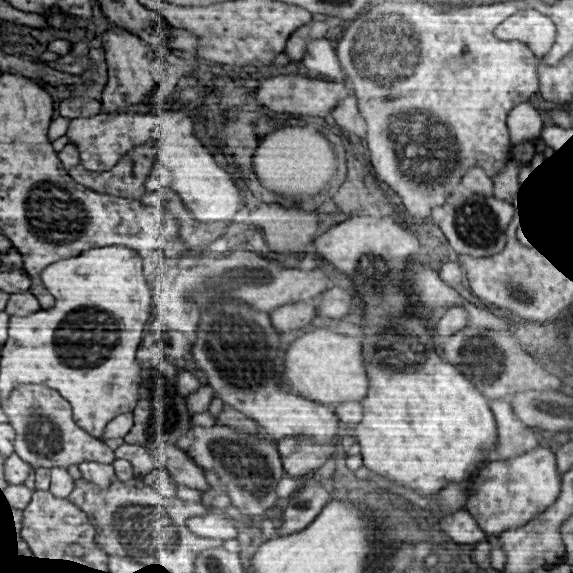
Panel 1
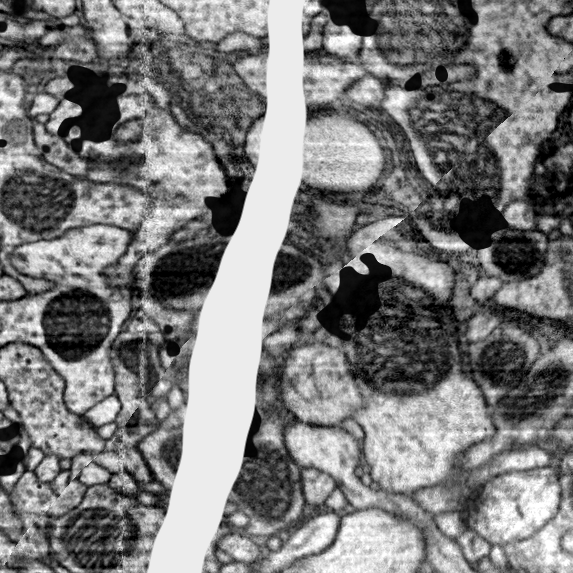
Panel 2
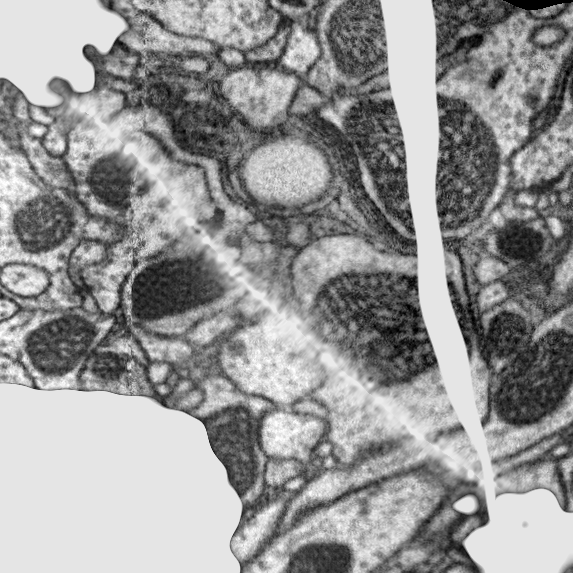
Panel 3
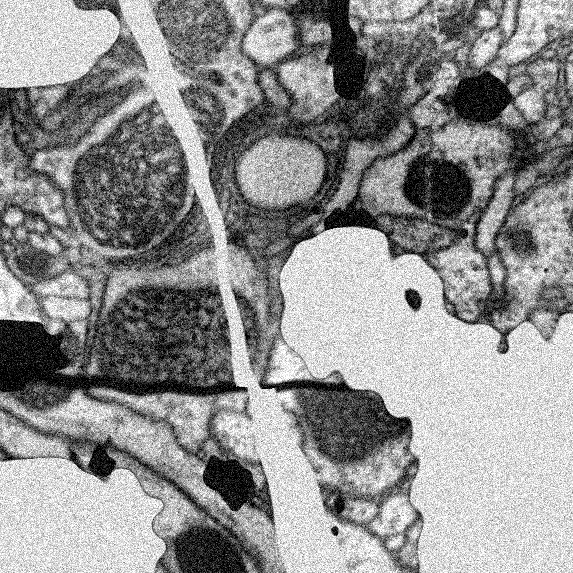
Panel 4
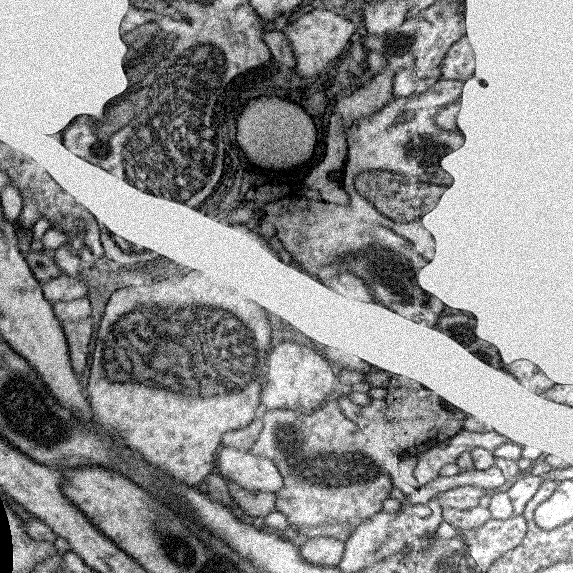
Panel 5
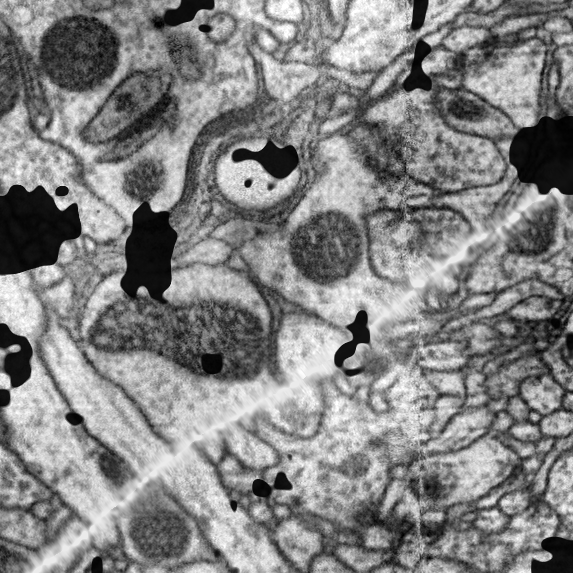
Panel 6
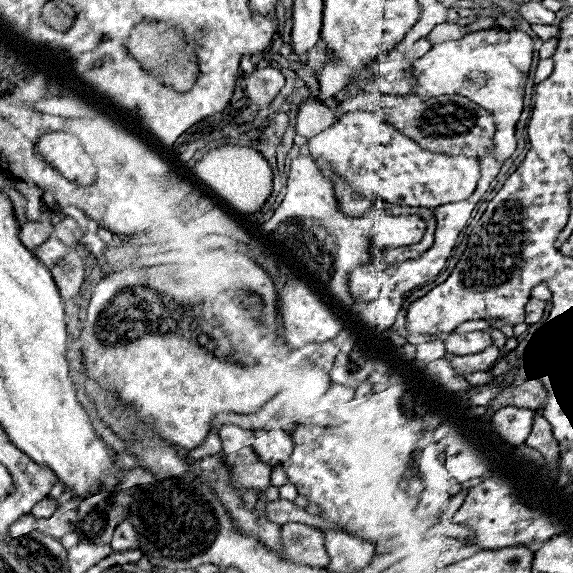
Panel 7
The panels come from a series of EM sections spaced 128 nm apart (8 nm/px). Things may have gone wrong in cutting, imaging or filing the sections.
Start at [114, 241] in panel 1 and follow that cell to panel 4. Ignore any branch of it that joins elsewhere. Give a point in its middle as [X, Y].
[539, 249]

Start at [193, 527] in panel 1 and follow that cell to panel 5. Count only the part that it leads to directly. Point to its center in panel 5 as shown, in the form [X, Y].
[326, 551]

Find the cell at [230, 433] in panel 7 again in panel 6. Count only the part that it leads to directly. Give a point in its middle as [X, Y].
[256, 455]

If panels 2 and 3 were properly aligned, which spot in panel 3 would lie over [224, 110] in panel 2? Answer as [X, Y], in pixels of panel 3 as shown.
[217, 135]

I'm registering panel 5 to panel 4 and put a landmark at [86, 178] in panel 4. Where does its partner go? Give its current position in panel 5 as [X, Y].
[128, 149]

